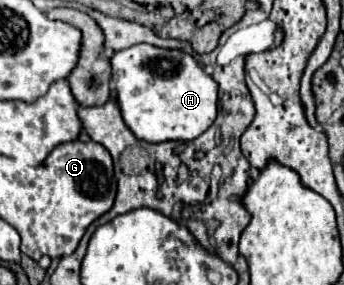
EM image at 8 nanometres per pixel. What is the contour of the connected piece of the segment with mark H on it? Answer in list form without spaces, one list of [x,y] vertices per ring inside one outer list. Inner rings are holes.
[[[135,44],[133,48],[115,52],[111,58],[113,80],[121,114],[131,132],[145,142],[183,140],[189,142],[201,136],[217,118],[217,82],[205,72],[205,68],[185,50],[167,50],[151,44]]]

